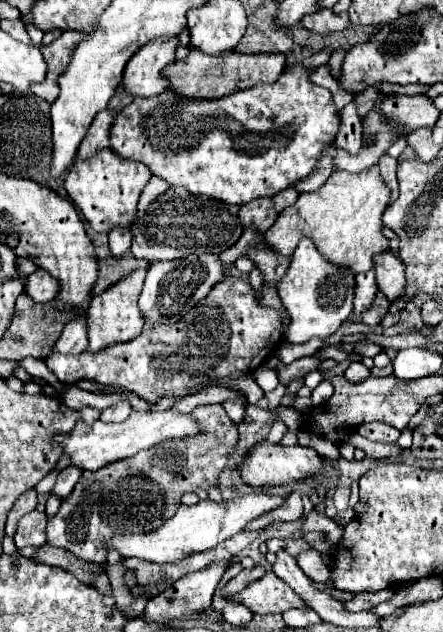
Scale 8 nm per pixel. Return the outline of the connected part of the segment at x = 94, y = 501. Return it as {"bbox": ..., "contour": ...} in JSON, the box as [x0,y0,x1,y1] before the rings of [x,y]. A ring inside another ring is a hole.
{"bbox":[46,404,238,562],"contour":[[[222,404],[198,406],[190,414],[194,414],[194,420],[198,420],[200,434],[184,438],[182,440],[184,448],[174,448],[174,442],[168,440],[166,444],[158,444],[150,450],[142,450],[132,458],[112,462],[96,472],[82,472],[72,494],[66,500],[62,500],[58,514],[48,520],[48,528],[46,528],[48,544],[56,548],[66,548],[76,558],[86,562],[104,562],[106,540],[124,534],[152,532],[160,528],[160,524],[166,522],[170,516],[174,516],[176,508],[180,506],[182,494],[194,492],[196,488],[208,490],[210,486],[218,486],[218,476],[228,466],[228,458],[238,446],[238,426],[226,414]]]}

